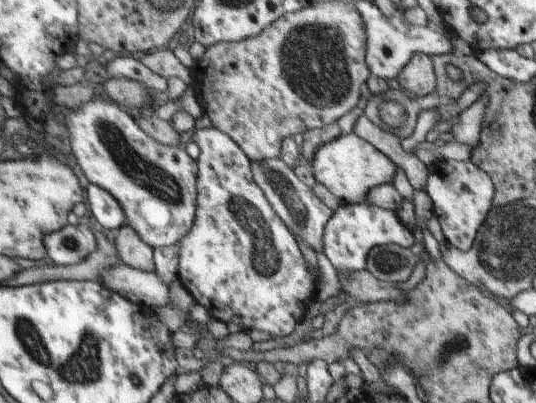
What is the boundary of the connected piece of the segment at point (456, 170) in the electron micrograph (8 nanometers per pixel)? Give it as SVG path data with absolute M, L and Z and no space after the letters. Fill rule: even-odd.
M438 159L428 168L424 191L432 202L433 216L438 219L442 234L449 246L461 252L471 250L477 230L485 222L489 209L495 201L495 182L492 177L473 161Z

